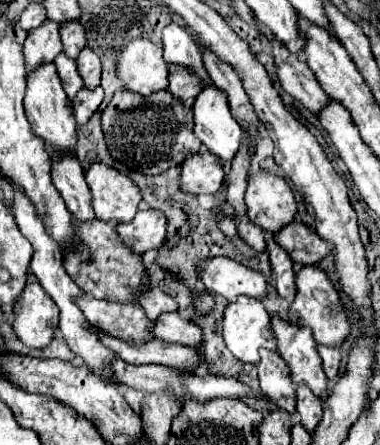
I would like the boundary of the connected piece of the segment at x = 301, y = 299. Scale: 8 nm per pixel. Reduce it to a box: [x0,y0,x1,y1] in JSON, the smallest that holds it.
[288,265,354,379]

